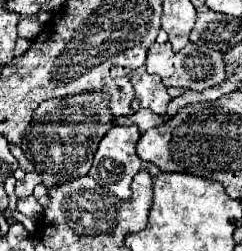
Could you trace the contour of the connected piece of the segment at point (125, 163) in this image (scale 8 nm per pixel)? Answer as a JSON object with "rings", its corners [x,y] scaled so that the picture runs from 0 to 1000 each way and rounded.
{"rings":[[[537,494],[537,502],[471,502],[438,526],[438,542],[413,558],[413,582],[397,598],[380,669],[372,669],[372,701],[397,717],[397,733],[413,749],[438,749],[446,765],[463,765],[471,781],[488,781],[496,797],[529,797],[545,781],[545,709],[579,685],[579,653],[587,637],[562,622],[562,566],[579,550],[570,502]]]}

